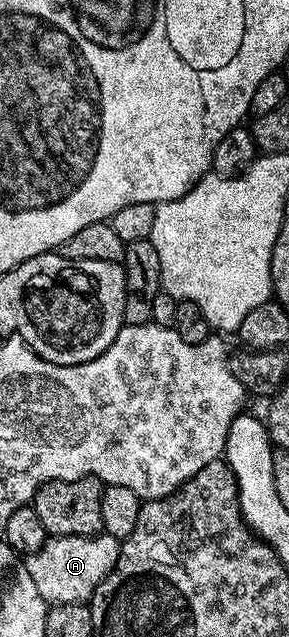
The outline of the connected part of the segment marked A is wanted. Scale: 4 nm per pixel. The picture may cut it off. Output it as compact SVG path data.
M63 533L47 538L39 551L27 554L24 562L28 569L28 577L36 585L36 593L47 605L55 603L86 603L94 590L112 573L118 560L120 541L105 533L92 535L72 535Z

